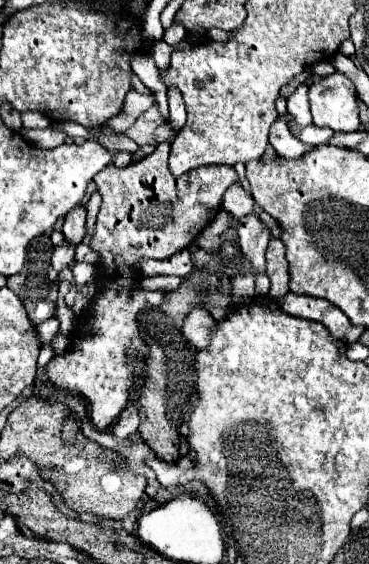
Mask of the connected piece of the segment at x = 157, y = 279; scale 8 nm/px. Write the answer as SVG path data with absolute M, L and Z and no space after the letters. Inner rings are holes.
M152 276L152 278L144 278L142 286L146 290L164 290L164 292L172 292L182 284L182 278L178 276Z

